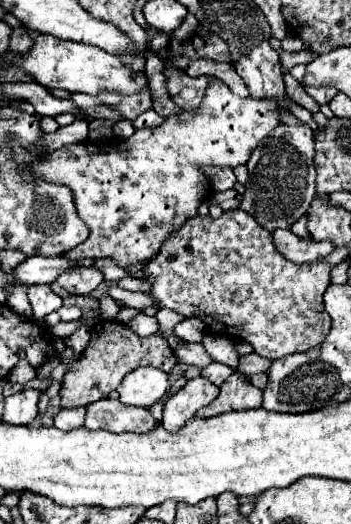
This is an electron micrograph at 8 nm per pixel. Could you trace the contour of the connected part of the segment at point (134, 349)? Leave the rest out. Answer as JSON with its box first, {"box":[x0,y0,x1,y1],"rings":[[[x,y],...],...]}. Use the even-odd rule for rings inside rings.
{"box":[60,321,176,409],"rings":[[[100,321],[92,329],[92,339],[86,347],[86,351],[80,355],[78,365],[74,371],[66,373],[62,379],[62,389],[60,389],[60,409],[72,409],[72,407],[86,407],[98,399],[108,397],[130,373],[132,369],[140,365],[152,365],[158,367],[166,373],[172,371],[176,365],[176,359],[172,355],[172,349],[168,347],[166,339],[162,335],[150,335],[150,337],[138,337],[132,333],[132,329],[124,323],[108,323]]]}

